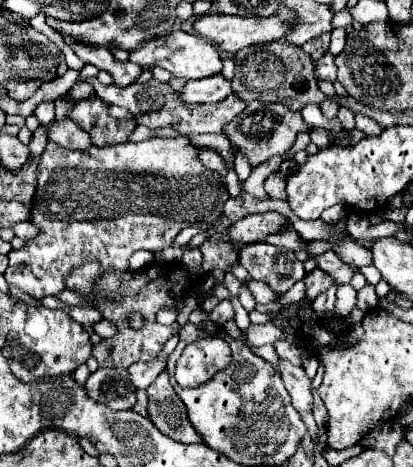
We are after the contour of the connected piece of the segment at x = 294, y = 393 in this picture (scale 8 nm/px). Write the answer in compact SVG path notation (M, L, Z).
M281 361L281 377L285 381L285 389L293 399L293 407L299 413L313 409L313 395L311 395L311 379L307 377L303 367L295 367L287 361Z

